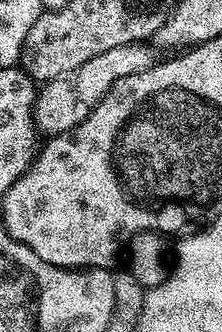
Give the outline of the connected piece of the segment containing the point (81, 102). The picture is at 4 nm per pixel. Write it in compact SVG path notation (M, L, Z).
M146 43L112 47L112 51L104 51L88 59L88 63L80 63L76 71L45 82L34 99L34 128L46 139L72 131L81 121L88 119L100 99L104 99L104 95L108 95L110 88L120 79L128 79L128 75L151 69L156 63L153 52L155 50Z

